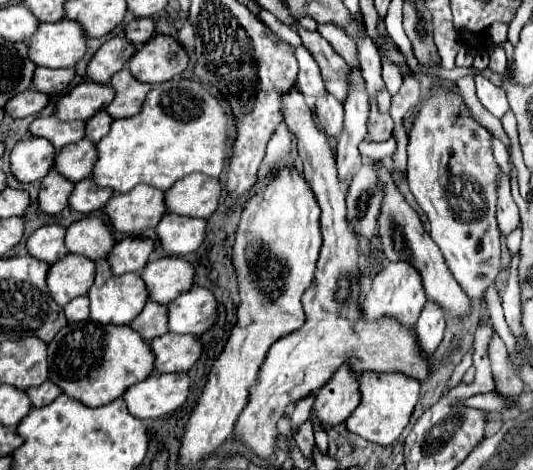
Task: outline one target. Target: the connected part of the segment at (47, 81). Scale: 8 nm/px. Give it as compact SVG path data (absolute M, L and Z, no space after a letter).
M35 68L33 76L33 90L43 92L43 94L59 94L67 88L67 84L73 80L75 70L65 68L65 70L51 70L51 68Z

